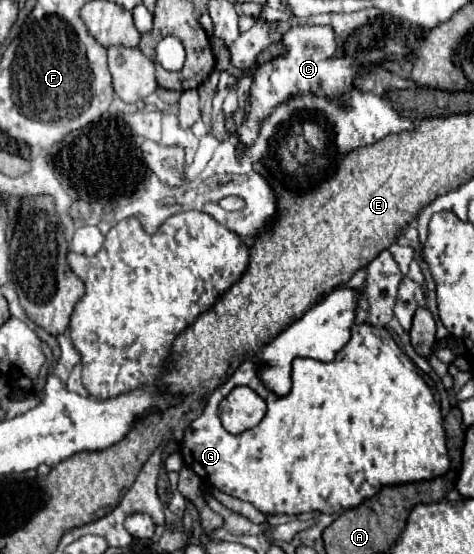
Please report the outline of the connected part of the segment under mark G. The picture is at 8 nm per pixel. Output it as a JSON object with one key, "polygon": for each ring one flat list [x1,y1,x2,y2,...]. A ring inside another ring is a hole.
{"polygon":[[356,324,352,328,350,342,332,362,294,358,290,376,292,390,286,396,278,396,264,386,258,378,260,368,262,364,246,360,222,386,212,392,202,416,198,416,184,432,180,446,184,464,220,492,246,500,258,506,264,514,302,514,314,510,336,514,372,498,382,486,430,480,448,470,450,458,446,450,440,403,433,389,420,376,404,350,398,348,386,328],[234,386,250,386,268,404,268,412,262,422,240,436,228,434,218,420,218,404]]}

